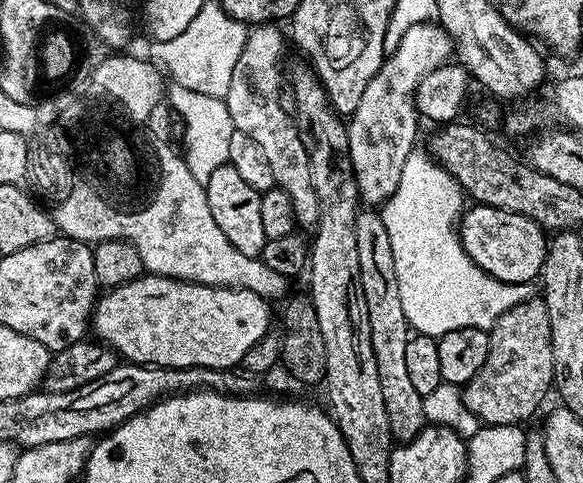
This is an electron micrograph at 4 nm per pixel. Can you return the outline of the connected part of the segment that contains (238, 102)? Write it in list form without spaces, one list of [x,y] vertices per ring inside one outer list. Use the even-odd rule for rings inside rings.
[[[265,24],[263,26],[253,26],[248,31],[248,39],[246,44],[242,44],[242,53],[238,55],[238,60],[234,64],[234,72],[230,75],[230,92],[226,92],[226,96],[223,98],[226,108],[230,112],[230,120],[232,121],[233,130],[241,130],[246,132],[246,136],[250,136],[262,147],[262,152],[266,155],[266,160],[270,163],[270,168],[274,171],[274,180],[276,185],[279,186],[282,192],[286,192],[290,196],[290,204],[294,204],[294,216],[296,217],[297,223],[301,227],[308,226],[308,228],[315,227],[316,221],[320,213],[318,212],[318,192],[314,192],[314,179],[310,176],[310,156],[306,152],[306,144],[302,140],[300,135],[300,129],[296,127],[295,117],[290,113],[289,107],[288,110],[284,107],[284,98],[280,95],[280,85],[285,85],[286,82],[286,70],[283,70],[280,65],[284,62],[284,38],[286,42],[286,34],[280,31],[281,27],[276,24]]]

